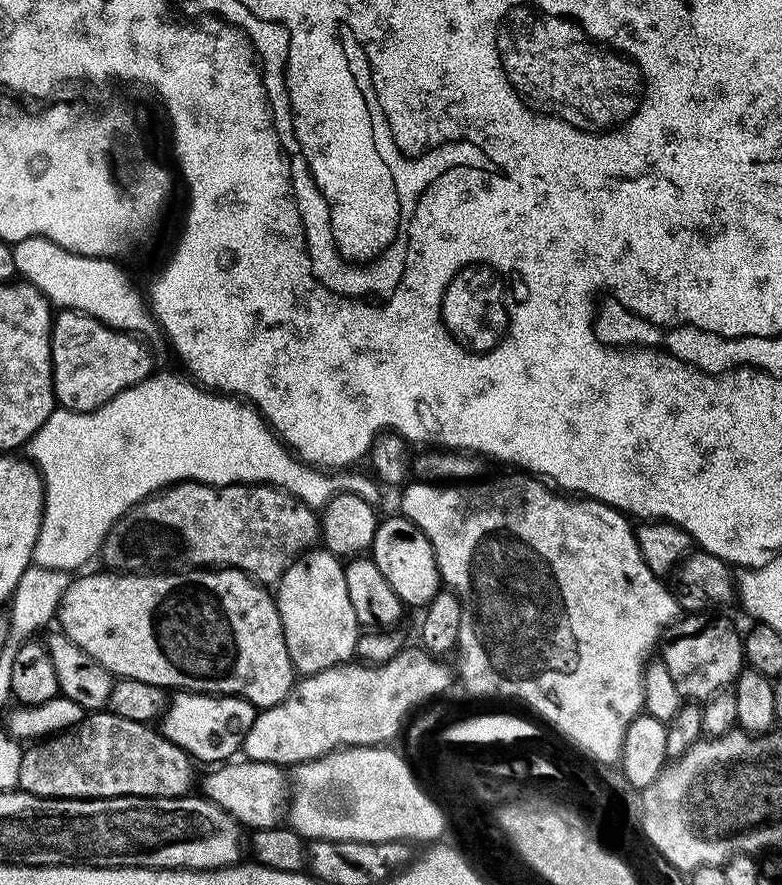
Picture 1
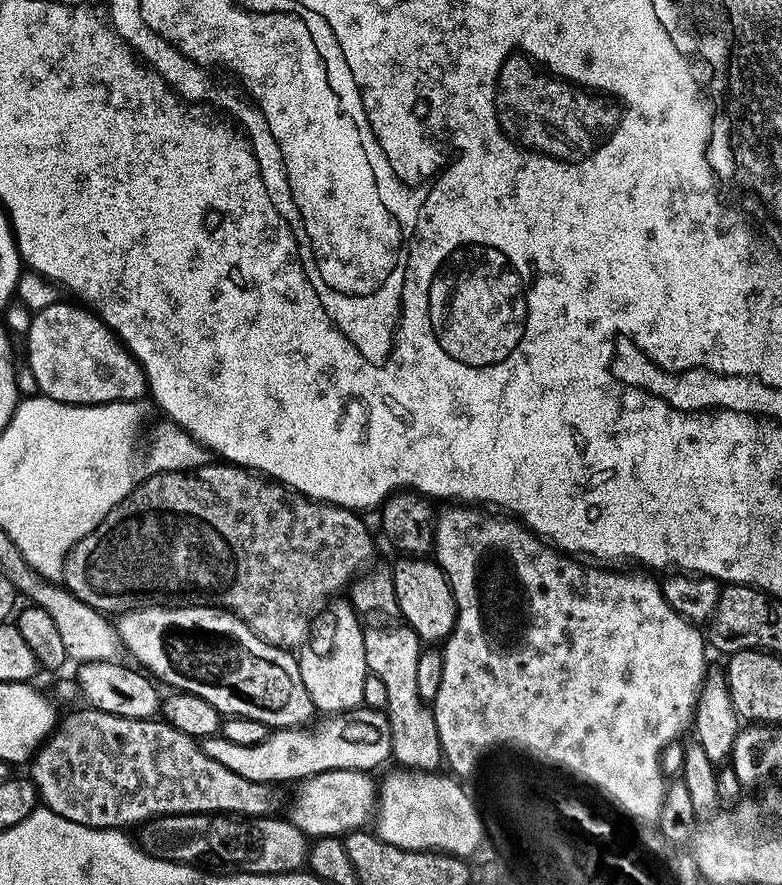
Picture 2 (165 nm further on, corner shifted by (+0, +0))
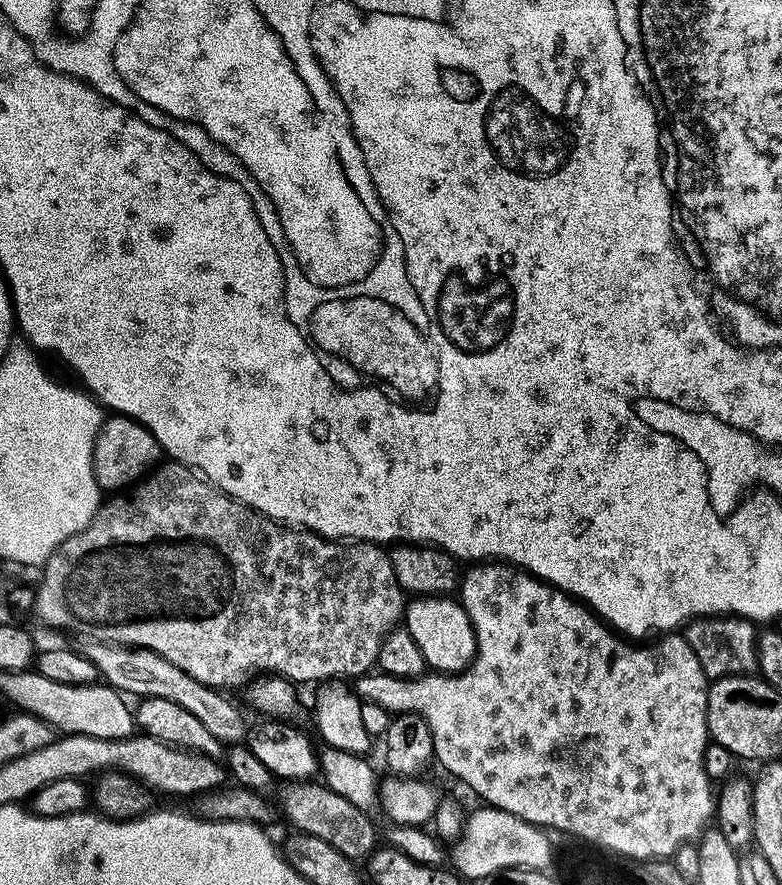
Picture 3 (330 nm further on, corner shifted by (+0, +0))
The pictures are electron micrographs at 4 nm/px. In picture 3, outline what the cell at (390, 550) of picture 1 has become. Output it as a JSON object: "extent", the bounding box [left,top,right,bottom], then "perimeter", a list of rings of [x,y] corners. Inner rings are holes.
{"extent":[402,596,476,674],"perimeter":[[[418,596],[409,599],[402,624],[418,644],[418,649],[433,671],[442,674],[463,671],[476,656],[476,635],[459,599],[448,596]]]}

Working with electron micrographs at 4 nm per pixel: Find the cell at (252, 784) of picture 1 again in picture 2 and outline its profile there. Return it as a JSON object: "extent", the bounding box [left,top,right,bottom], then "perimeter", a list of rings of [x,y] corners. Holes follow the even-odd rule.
{"extent":[290,770,378,837],"perimeter":[[[330,770],[319,772],[307,780],[299,781],[296,797],[292,800],[290,819],[305,836],[343,837],[345,834],[363,829],[373,819],[378,807],[378,784],[367,772],[354,770]]]}

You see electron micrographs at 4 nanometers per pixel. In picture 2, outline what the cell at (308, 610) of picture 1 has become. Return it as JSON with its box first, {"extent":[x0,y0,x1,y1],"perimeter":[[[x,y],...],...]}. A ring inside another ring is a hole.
{"extent":[297,598,369,714],"perimeter":[[[336,598],[312,622],[306,643],[297,660],[302,684],[306,687],[313,709],[322,714],[347,712],[363,705],[363,687],[369,671],[364,645],[365,625],[347,599]]]}

